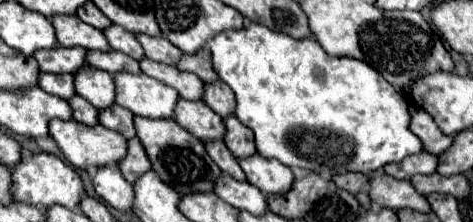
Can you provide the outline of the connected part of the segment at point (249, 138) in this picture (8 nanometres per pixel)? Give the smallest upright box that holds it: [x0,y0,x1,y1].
[225,117,257,159]

